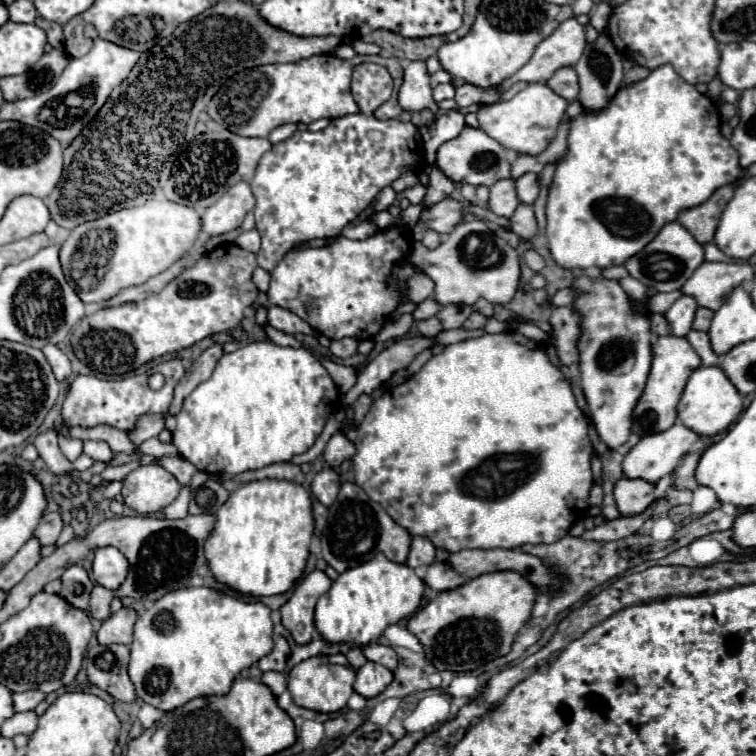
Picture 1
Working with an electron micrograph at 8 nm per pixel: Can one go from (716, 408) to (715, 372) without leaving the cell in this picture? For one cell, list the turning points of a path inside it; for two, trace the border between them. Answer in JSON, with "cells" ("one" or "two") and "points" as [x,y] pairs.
{"cells":"one","points":[[714,390]]}

